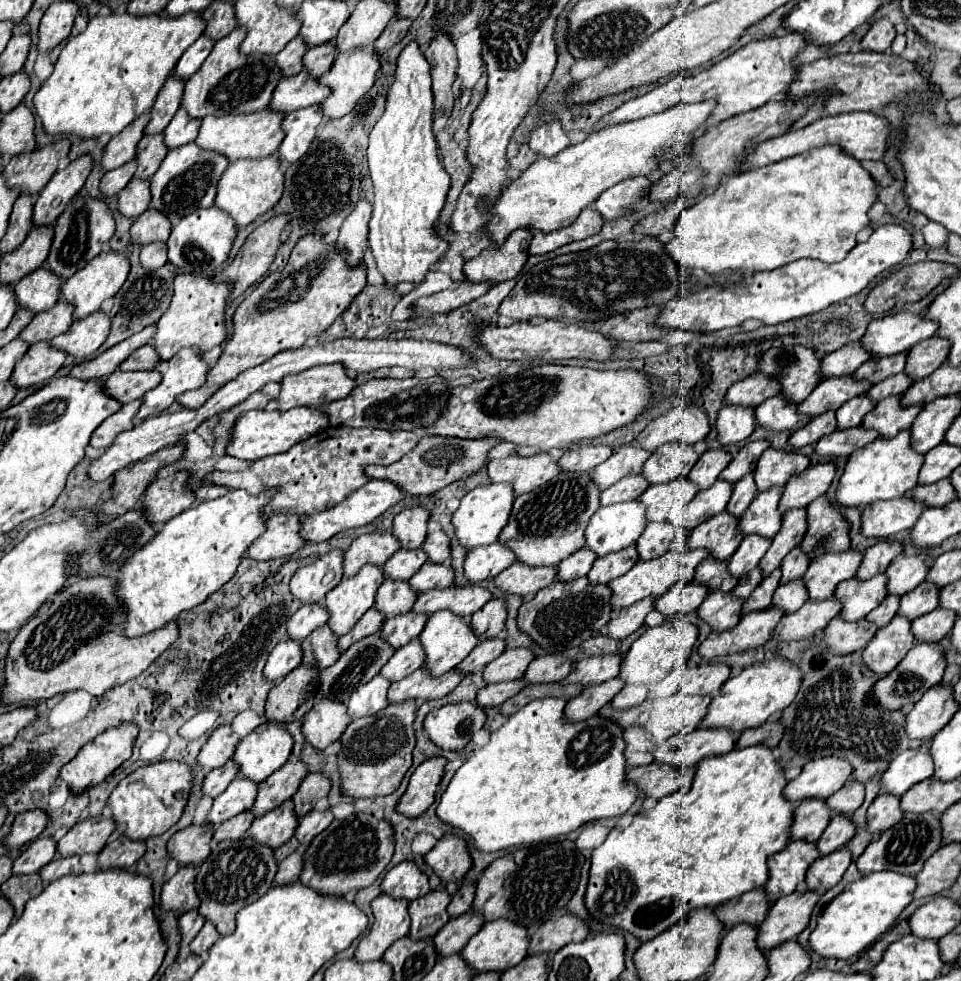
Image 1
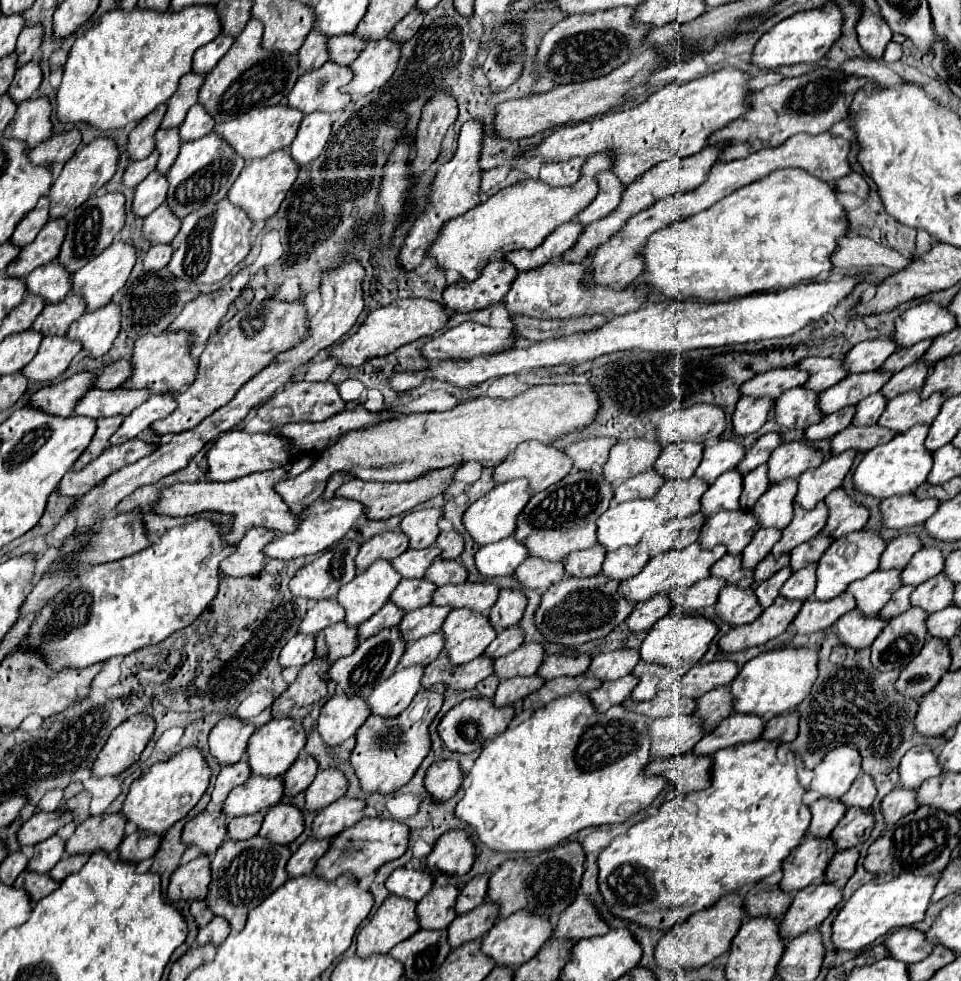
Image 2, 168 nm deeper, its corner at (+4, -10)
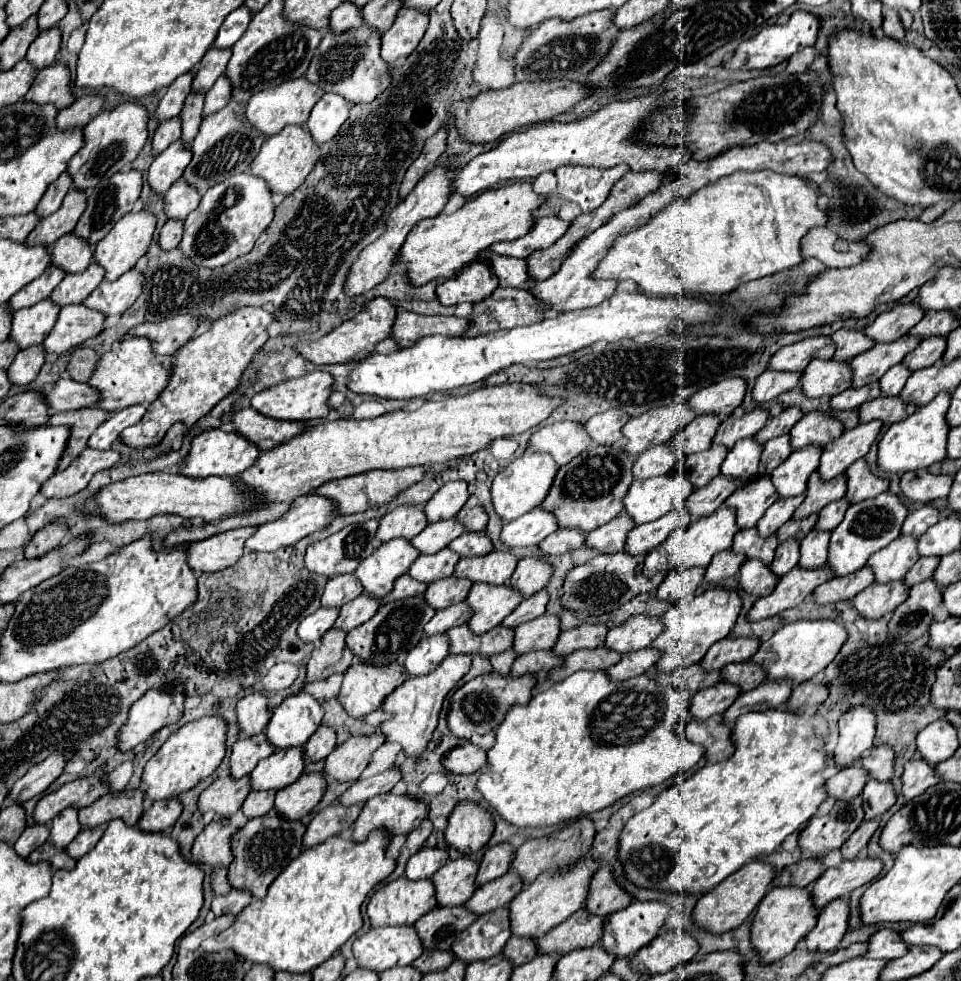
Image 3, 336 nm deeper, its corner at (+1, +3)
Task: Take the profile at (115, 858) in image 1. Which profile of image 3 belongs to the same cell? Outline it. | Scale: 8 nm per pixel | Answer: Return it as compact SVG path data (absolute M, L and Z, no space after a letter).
M179 797L173 799L165 799L165 801L155 801L139 819L139 829L145 831L167 831L167 827L171 827L179 815L183 811L183 805L179 801Z

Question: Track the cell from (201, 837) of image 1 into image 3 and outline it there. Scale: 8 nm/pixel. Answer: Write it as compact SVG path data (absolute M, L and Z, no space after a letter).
M231 775L227 777L221 777L217 781L213 781L213 785L209 785L201 797L199 797L199 809L205 813L205 811L217 811L217 815L233 815L241 809L245 797L251 793L251 777L249 775L243 775L241 779L233 779Z

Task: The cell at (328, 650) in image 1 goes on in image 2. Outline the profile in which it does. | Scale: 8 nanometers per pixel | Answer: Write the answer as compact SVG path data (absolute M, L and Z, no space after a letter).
M344 622L332 624L330 628L324 628L320 634L322 634L322 640L326 644L328 664L352 654L358 646L356 644L356 628L348 628Z

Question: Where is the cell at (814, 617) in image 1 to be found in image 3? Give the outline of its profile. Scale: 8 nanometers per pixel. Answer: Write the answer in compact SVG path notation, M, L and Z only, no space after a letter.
M865 565L863 569L851 573L851 575L843 575L843 577L833 577L831 581L821 583L813 597L819 605L827 605L827 603L837 603L837 601L849 601L853 599L857 593L861 593L865 587L869 587L875 581L873 577L873 569L869 565Z

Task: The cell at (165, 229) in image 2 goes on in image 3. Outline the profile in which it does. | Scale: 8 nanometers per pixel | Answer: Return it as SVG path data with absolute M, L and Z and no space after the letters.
M179 179L165 195L165 213L169 219L185 219L193 209L197 209L201 201L201 193L185 183L185 179Z

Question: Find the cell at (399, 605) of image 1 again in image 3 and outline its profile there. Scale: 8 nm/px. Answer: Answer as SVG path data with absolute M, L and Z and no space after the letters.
M445 547L445 549L437 551L437 553L433 553L433 555L419 555L417 561L411 565L409 573L411 573L413 579L433 583L435 579L453 575L459 559L461 557L455 551Z

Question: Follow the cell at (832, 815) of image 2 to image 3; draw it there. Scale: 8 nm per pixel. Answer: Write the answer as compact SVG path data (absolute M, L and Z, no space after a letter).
M857 765L845 767L827 781L827 791L837 799L851 799L863 791L867 783L867 775L869 771L863 767Z

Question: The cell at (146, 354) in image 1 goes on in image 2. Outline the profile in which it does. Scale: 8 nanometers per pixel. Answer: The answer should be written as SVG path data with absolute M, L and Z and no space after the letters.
M118 360L108 366L104 366L96 378L96 388L118 388L132 376L132 362L130 360Z

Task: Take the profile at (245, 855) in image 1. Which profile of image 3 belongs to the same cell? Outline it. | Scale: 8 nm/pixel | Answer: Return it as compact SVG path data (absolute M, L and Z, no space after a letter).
M275 811L263 817L249 819L239 829L239 835L235 835L235 839L231 841L233 861L229 865L229 879L233 889L249 889L253 891L253 897L263 899L263 895L267 893L271 881L279 875L279 871L283 871L283 867L287 867L287 863L295 859L295 855L299 855L305 829L307 827L301 821L291 821L281 815L277 817Z

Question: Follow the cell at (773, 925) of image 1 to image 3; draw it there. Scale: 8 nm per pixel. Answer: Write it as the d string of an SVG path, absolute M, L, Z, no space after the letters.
M857 857L851 861L843 861L839 867L825 869L825 873L811 887L815 905L821 909L831 899L849 895L853 889L873 881L881 873L881 869L883 861L871 857Z

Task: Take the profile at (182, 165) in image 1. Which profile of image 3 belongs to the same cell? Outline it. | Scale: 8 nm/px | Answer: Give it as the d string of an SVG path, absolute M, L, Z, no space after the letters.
M231 99L221 111L203 119L201 131L193 141L193 159L187 165L183 179L195 185L195 189L207 191L209 187L221 183L223 179L239 171L247 171L251 161L257 157L263 141L265 141L265 135L247 121L245 105Z

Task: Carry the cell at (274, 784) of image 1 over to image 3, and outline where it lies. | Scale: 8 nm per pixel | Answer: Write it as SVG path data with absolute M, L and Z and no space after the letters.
M321 725L311 735L309 743L305 745L305 761L321 761L321 759L325 759L337 747L335 739L337 739L335 731L331 727Z

